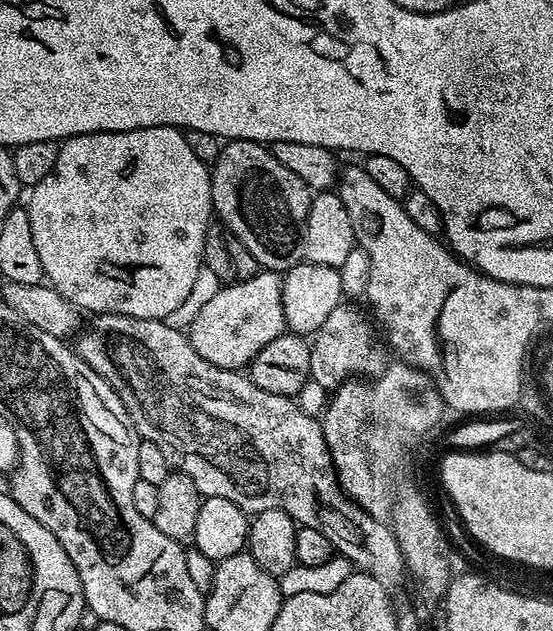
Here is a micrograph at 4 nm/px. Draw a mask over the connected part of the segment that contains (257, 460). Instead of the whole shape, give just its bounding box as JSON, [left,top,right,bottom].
[74,313,406,583]

